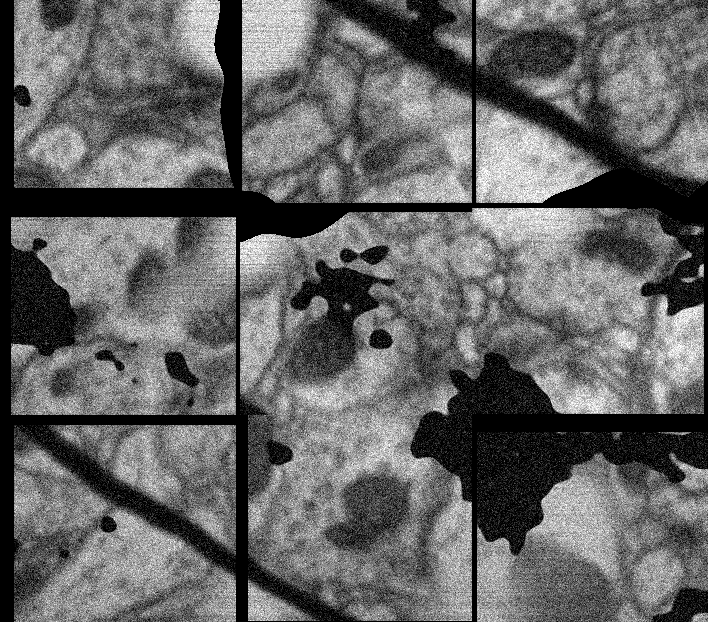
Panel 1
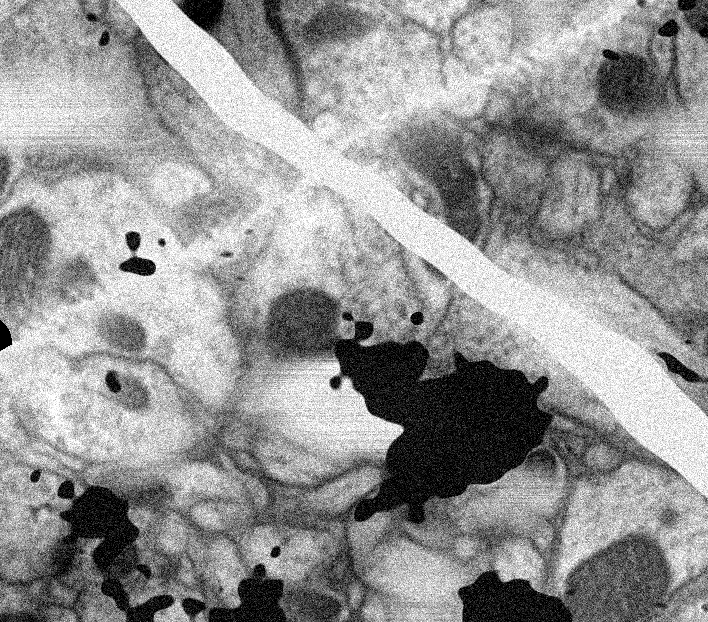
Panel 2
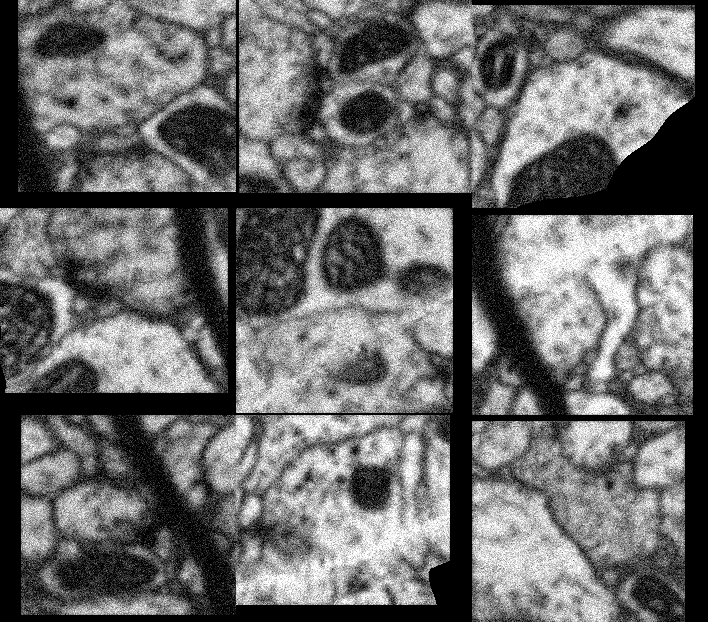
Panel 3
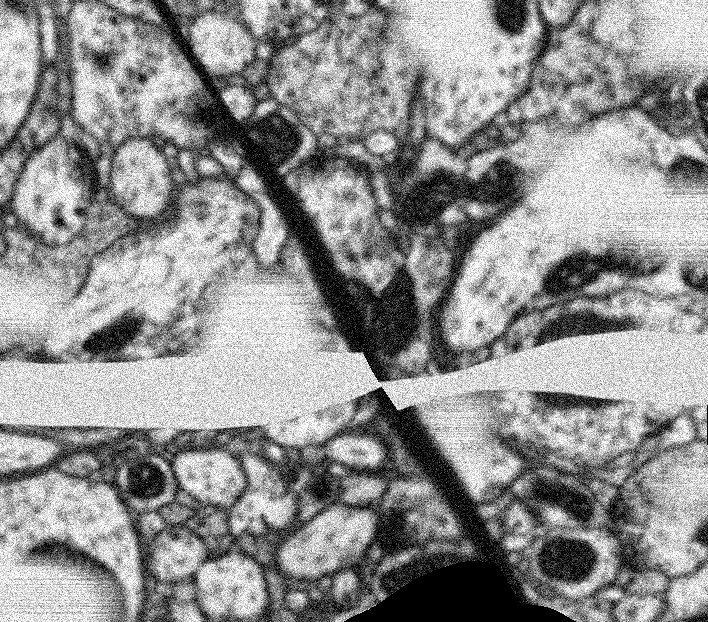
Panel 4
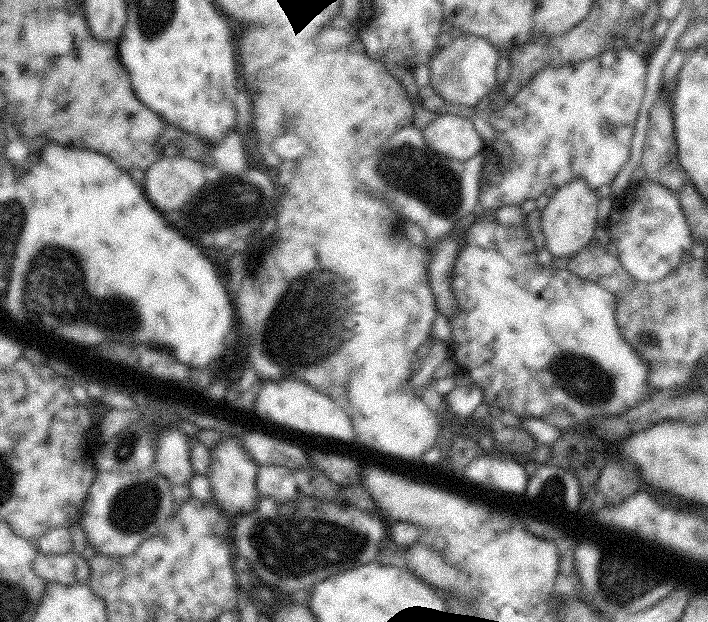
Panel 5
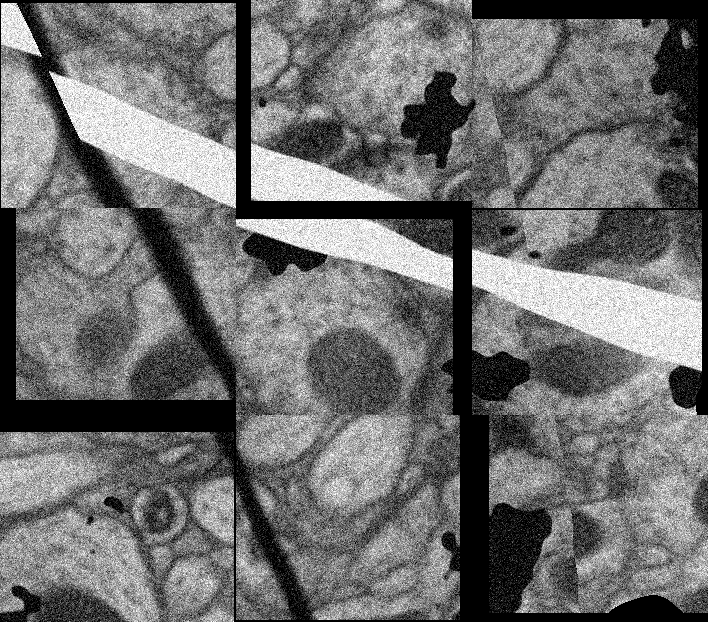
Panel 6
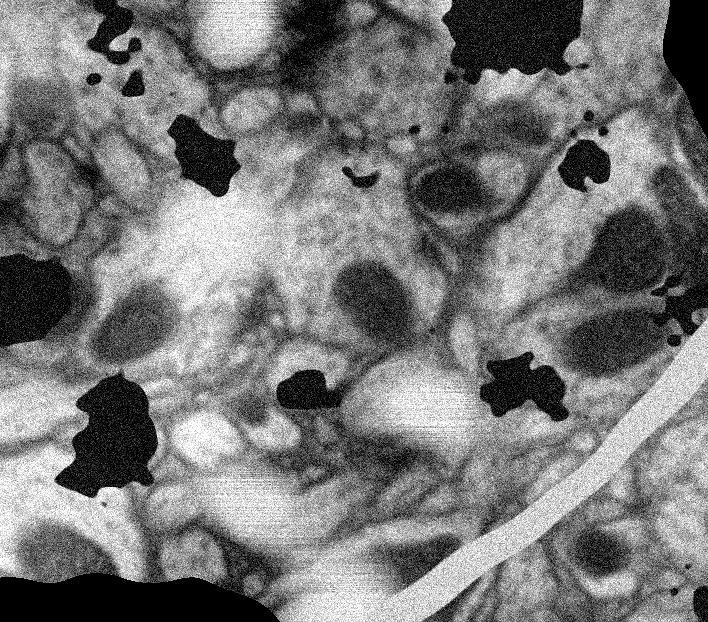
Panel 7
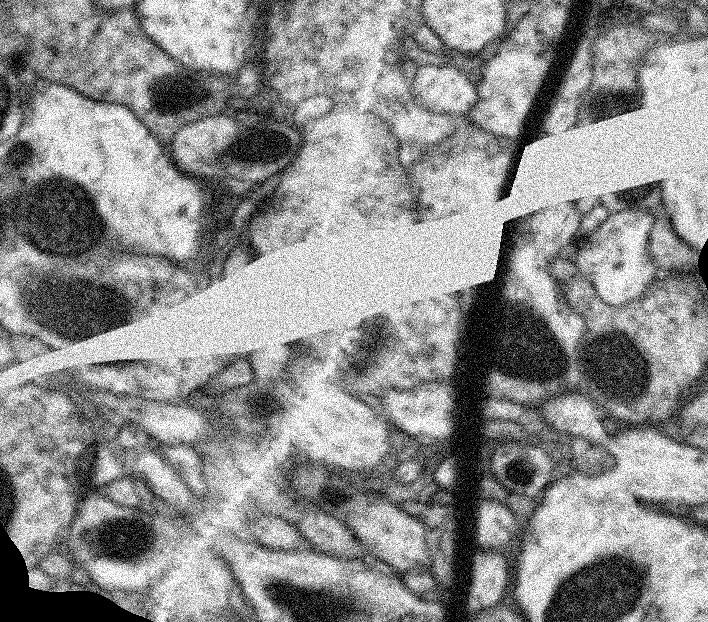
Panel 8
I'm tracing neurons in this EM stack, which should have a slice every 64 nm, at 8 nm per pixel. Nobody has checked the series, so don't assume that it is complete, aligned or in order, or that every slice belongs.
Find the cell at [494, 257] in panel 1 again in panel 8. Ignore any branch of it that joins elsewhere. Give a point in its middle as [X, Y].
[468, 17]

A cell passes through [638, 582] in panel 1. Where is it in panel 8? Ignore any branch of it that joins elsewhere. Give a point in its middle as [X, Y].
[485, 523]

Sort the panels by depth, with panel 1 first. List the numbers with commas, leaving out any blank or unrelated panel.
1, 2, 3, 4, 5, 6, 7, 8

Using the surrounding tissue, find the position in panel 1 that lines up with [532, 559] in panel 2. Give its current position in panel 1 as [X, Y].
[646, 563]

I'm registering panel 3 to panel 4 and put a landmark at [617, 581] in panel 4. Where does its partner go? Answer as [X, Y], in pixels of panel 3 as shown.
[315, 143]

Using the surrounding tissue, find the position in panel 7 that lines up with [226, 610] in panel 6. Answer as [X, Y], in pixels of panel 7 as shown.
[205, 536]

